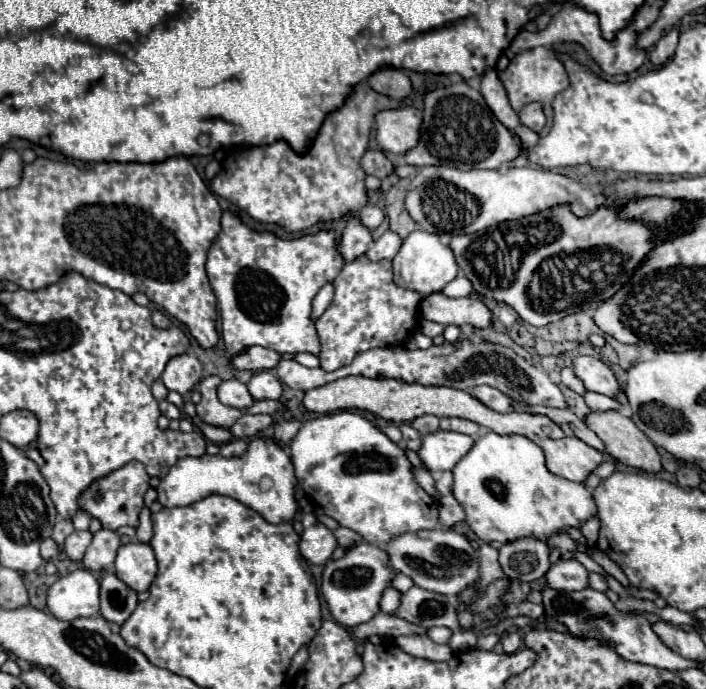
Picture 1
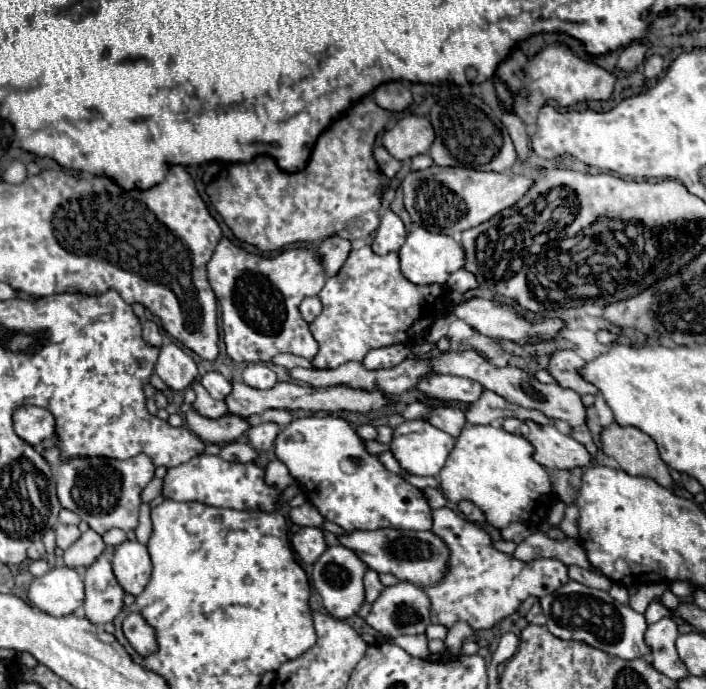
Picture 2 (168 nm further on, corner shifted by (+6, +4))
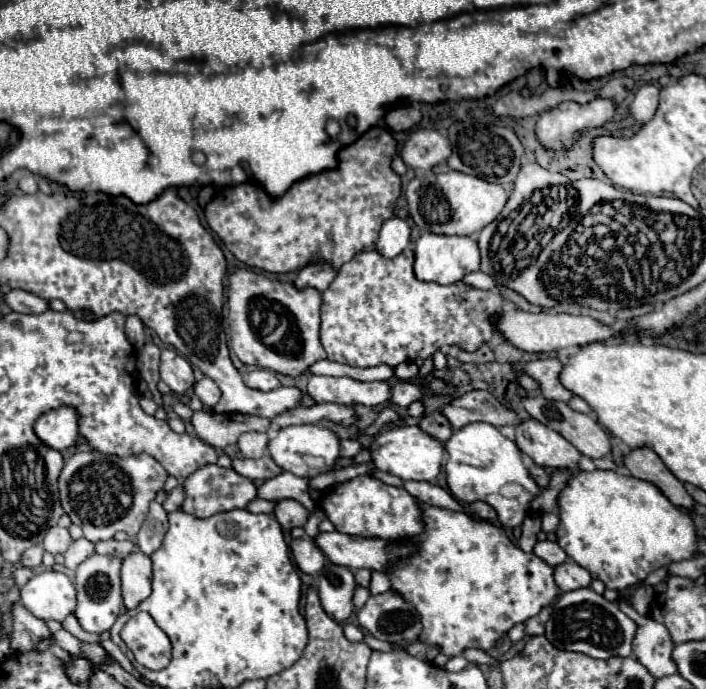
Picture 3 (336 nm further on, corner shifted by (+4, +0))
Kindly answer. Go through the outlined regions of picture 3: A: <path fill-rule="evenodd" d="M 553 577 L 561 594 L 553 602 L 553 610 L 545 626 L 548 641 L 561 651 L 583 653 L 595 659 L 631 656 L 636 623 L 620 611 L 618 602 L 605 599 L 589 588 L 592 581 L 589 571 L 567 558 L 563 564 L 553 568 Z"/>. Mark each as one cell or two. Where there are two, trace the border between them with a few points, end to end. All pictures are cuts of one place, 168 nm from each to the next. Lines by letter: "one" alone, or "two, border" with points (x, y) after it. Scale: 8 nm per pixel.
A: two, border (588, 587), (574, 589), (561, 592)

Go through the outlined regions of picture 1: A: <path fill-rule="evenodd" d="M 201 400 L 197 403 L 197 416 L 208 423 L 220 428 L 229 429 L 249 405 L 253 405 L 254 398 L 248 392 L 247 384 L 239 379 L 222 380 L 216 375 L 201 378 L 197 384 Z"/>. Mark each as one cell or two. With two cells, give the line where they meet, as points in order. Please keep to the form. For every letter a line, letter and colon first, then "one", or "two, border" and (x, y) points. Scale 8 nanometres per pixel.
A: two, border (222, 380), (217, 385), (217, 398), (228, 406), (242, 410)

